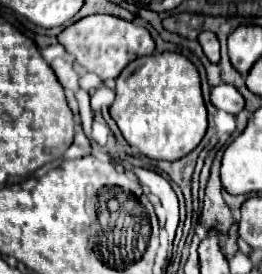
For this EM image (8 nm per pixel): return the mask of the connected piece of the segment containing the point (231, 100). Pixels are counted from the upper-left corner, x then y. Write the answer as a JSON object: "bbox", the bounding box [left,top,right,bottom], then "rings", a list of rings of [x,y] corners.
{"bbox":[210,84,244,114],"rings":[[[218,84],[210,90],[210,102],[218,110],[226,110],[228,114],[238,114],[244,108],[244,98],[230,84]]]}

